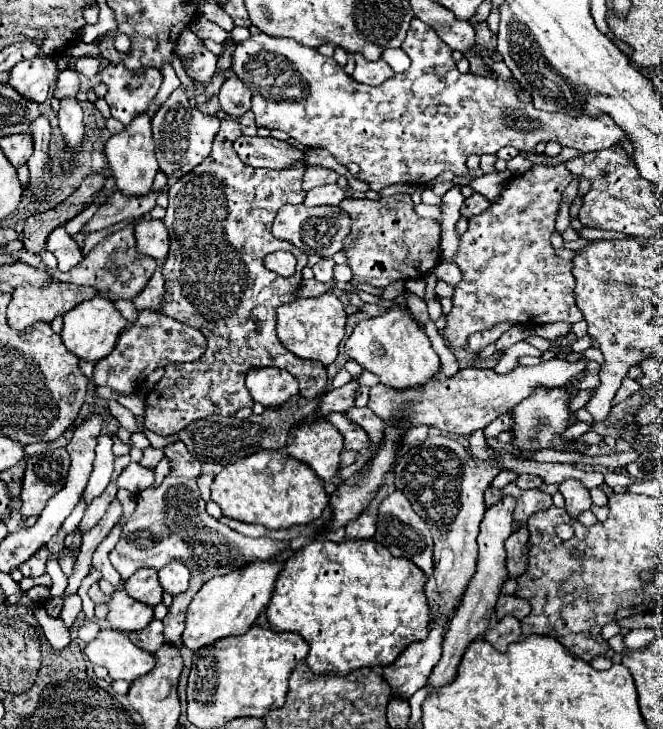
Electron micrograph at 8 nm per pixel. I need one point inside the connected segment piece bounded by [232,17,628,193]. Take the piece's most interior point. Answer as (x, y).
(428, 119)

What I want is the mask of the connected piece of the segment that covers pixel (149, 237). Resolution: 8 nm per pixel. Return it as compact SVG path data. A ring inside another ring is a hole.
M142 217L134 229L136 229L136 241L140 247L140 253L154 257L158 261L164 261L170 249L170 235L164 221Z

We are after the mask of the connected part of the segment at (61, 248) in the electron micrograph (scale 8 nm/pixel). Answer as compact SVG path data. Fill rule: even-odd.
M56 227L46 239L46 251L54 253L58 259L60 271L70 271L74 265L82 261L82 249L78 243L64 231L64 227Z

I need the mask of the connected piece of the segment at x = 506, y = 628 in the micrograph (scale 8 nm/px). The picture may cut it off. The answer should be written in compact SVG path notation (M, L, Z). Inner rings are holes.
M506 615L502 617L490 631L484 633L484 639L486 641L492 641L492 645L500 651L506 651L506 647L510 643L516 643L520 641L522 637L522 631L520 631L520 621L512 615Z

